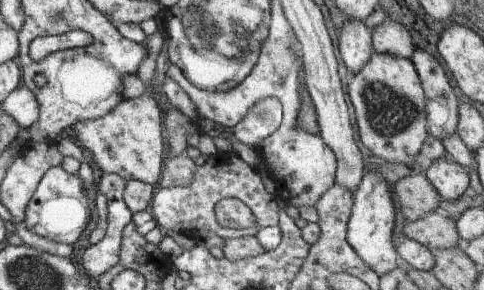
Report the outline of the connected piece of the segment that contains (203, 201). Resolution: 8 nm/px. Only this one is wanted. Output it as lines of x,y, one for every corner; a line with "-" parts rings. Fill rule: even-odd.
217,154
210,156
203,165
197,166
192,185
161,188
153,195
149,209
163,233
185,233
196,242
210,239
216,233
230,239
238,239
255,236
262,228
283,225
279,221
280,207
276,199
266,191
261,175
249,163
242,161
238,154
-
226,198
244,201
256,217
256,227
239,230
222,229
217,222
215,207
219,201

